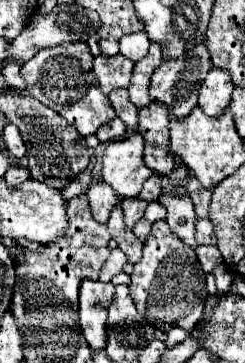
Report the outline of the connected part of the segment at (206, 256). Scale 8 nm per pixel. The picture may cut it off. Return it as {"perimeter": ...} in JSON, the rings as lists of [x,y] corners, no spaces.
{"perimeter":[[[198,246],[196,256],[198,256],[198,262],[204,272],[212,272],[214,266],[222,264],[222,256],[216,246]]]}

